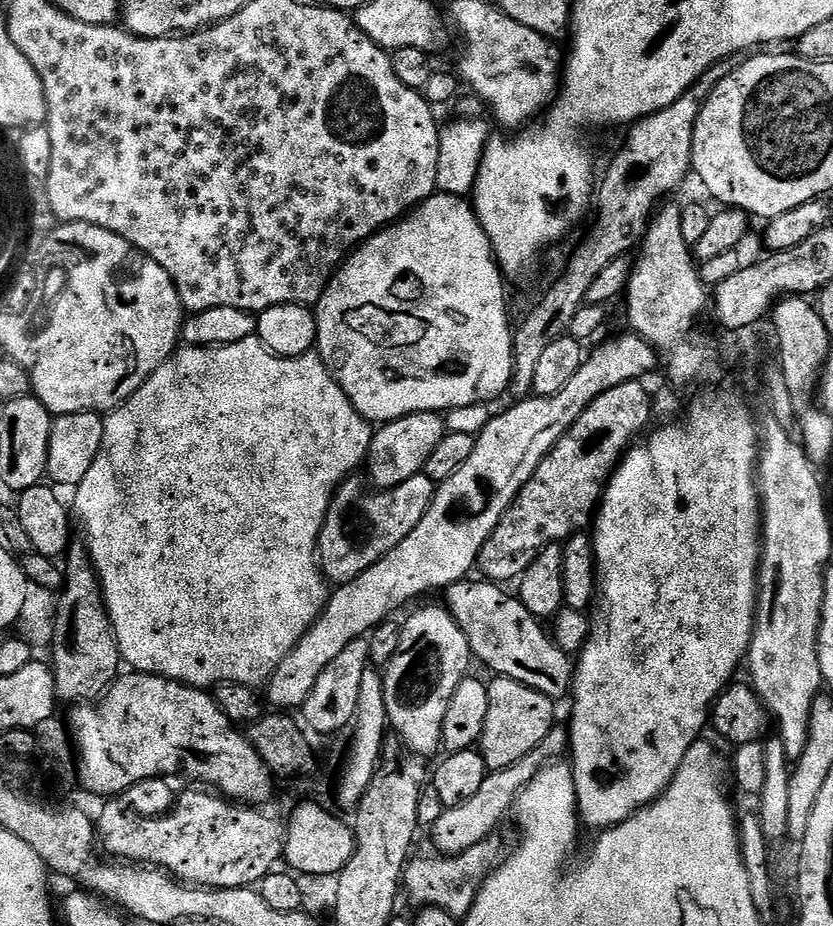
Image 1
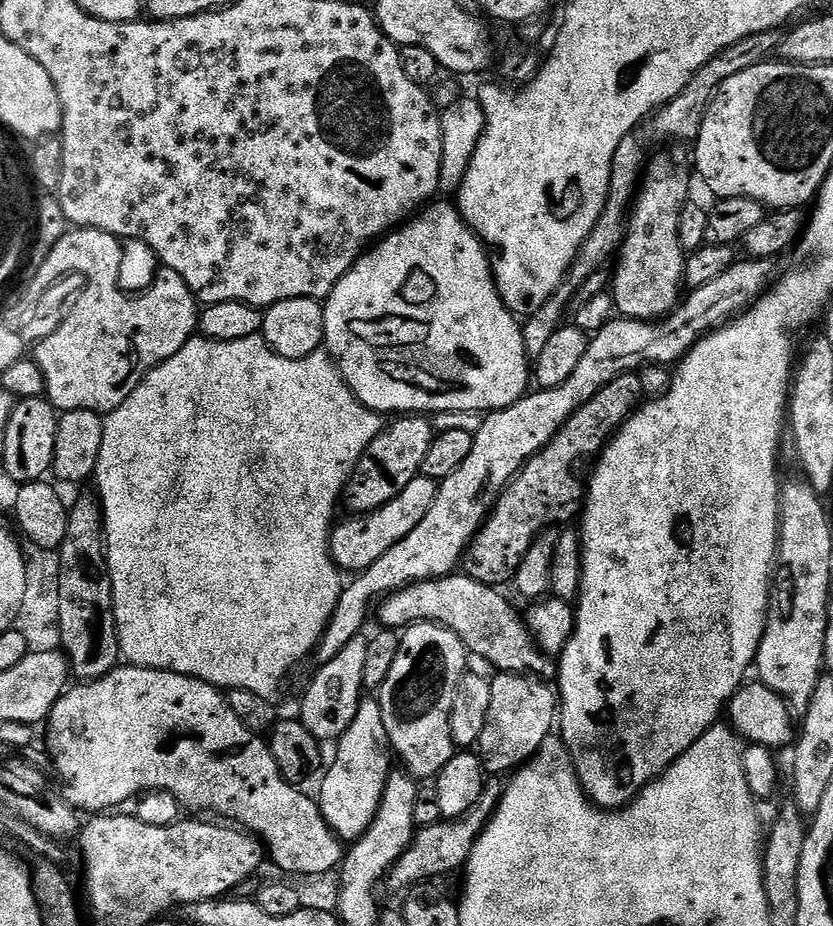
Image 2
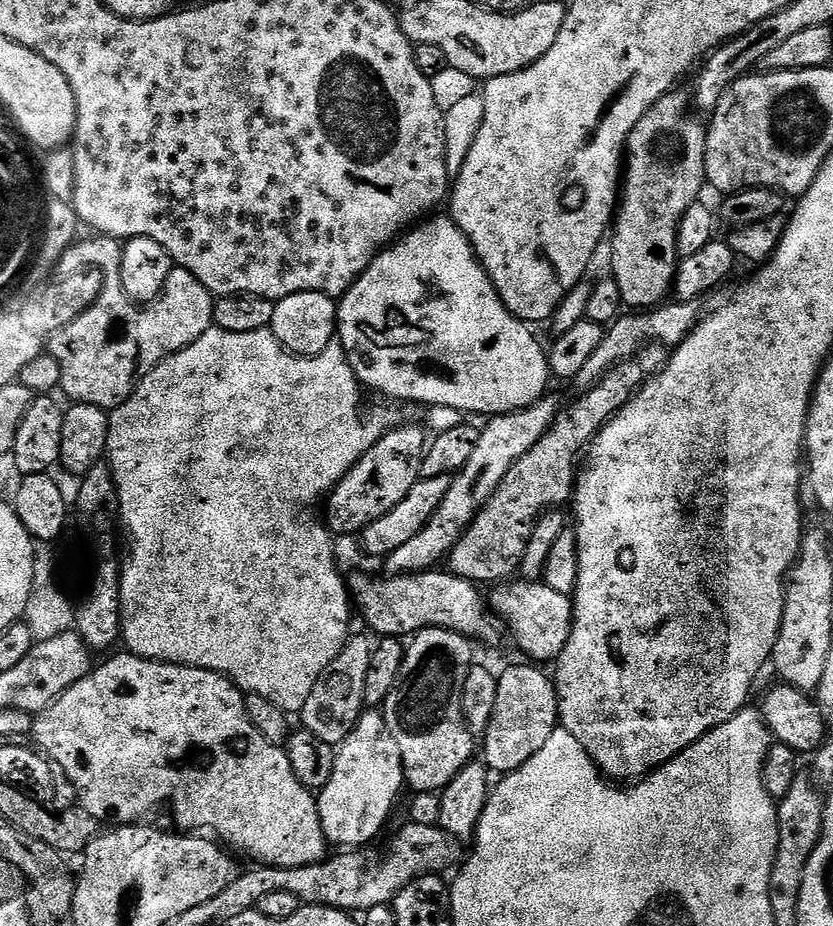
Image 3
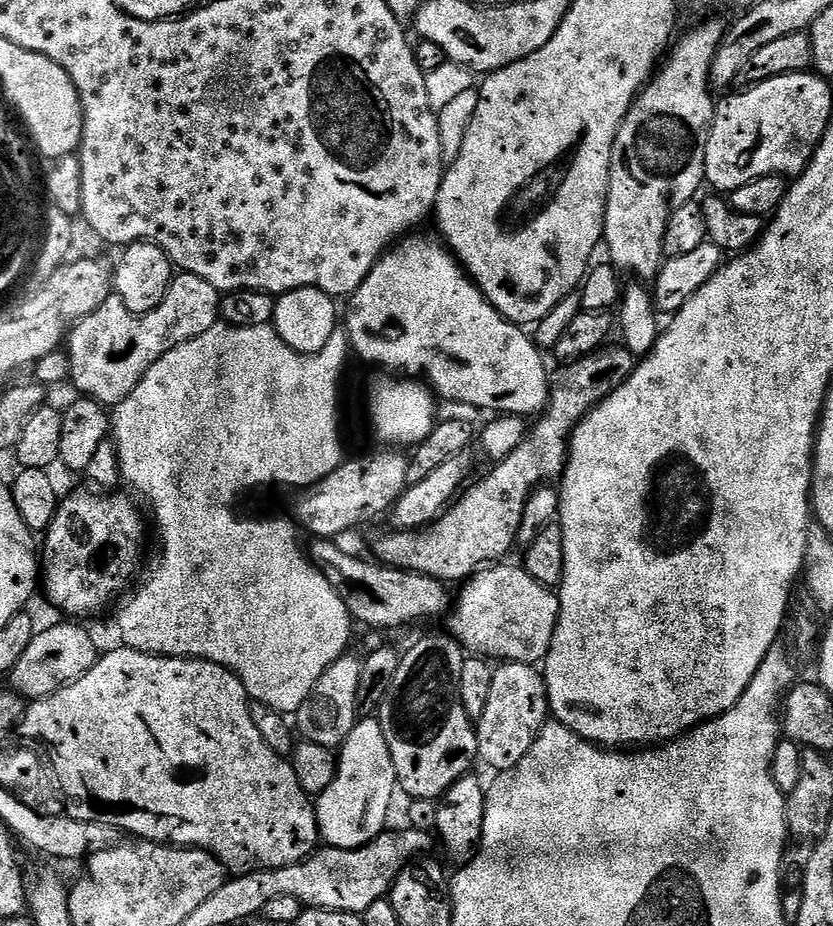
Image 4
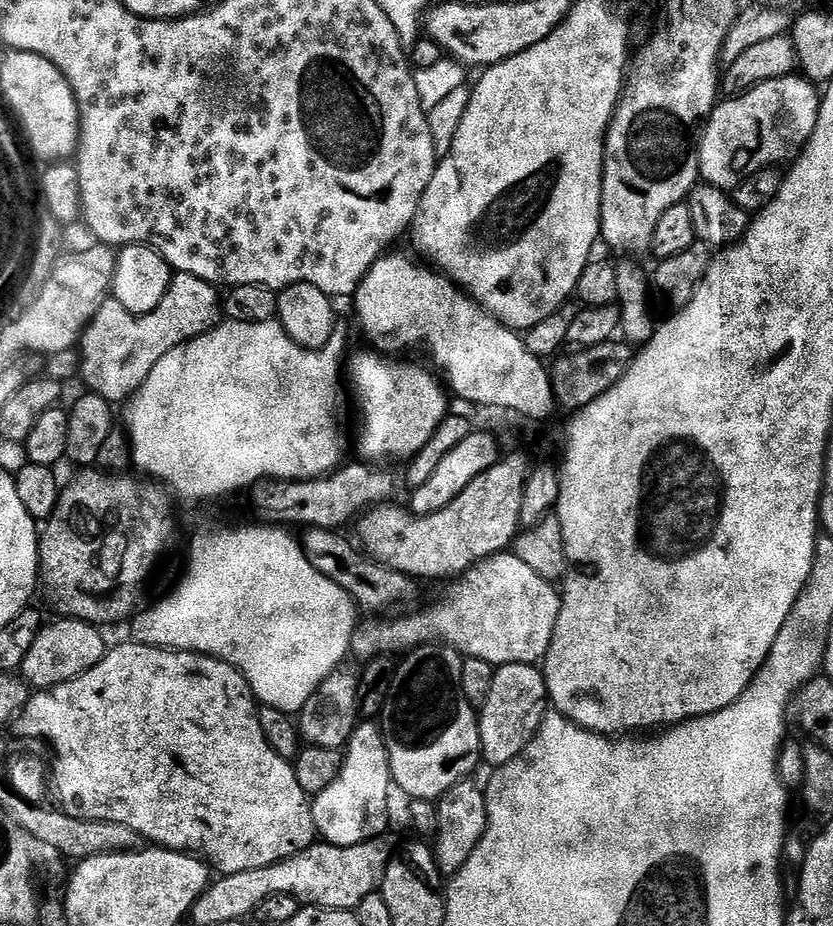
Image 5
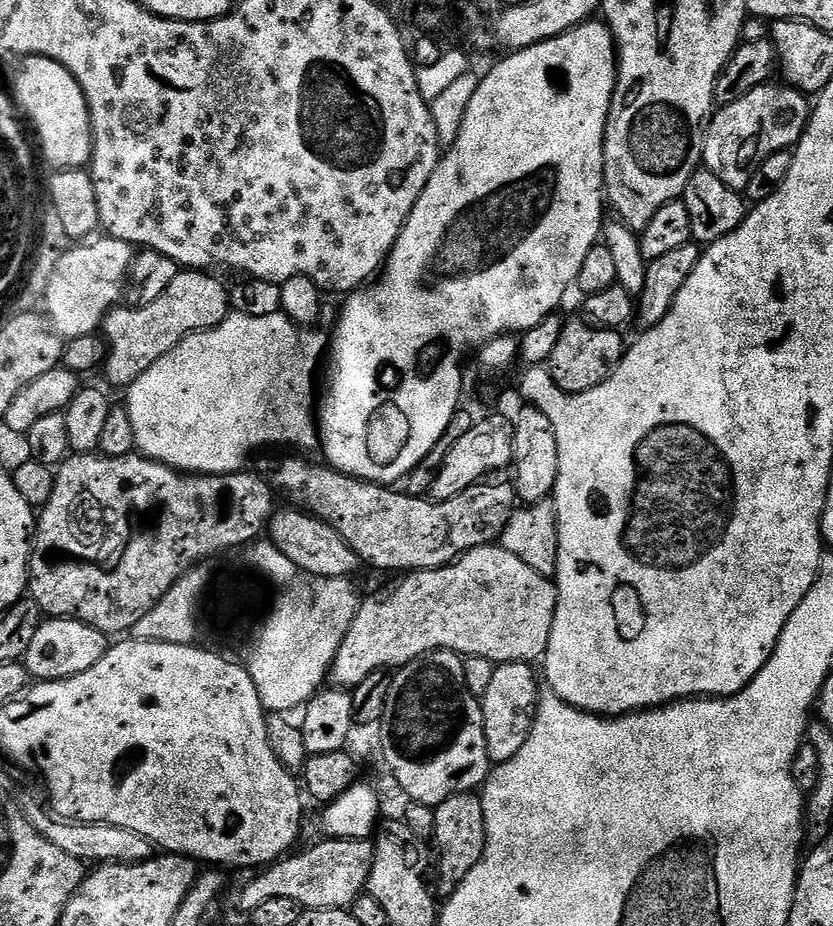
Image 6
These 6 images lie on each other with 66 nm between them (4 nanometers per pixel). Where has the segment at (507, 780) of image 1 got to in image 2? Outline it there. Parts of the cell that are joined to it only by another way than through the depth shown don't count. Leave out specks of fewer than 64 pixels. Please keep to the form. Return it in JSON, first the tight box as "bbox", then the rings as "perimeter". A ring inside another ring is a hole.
{"bbox":[386,778,505,889],"perimeter":[[[492,778],[487,781],[482,790],[482,798],[474,802],[474,806],[464,816],[459,816],[457,820],[441,819],[440,823],[434,826],[420,828],[415,833],[410,842],[410,846],[398,858],[398,862],[392,867],[391,872],[386,877],[387,887],[411,889],[425,882],[435,881],[435,876],[448,876],[451,872],[456,872],[467,865],[472,848],[476,844],[476,839],[484,831],[488,821],[496,812],[496,807],[500,804],[500,798],[504,795],[505,785],[499,784],[499,779]]]}

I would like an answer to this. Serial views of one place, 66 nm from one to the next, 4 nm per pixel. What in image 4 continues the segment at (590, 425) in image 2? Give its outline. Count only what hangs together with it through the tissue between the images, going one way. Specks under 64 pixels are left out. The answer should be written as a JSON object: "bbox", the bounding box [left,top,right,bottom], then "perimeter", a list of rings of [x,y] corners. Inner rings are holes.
{"bbox":[372,347,637,582],"perimeter":[[[601,347],[590,356],[581,356],[579,360],[565,363],[560,366],[564,368],[558,369],[557,372],[555,369],[550,380],[548,407],[535,421],[537,424],[533,428],[531,425],[523,442],[509,456],[493,463],[496,465],[493,466],[492,472],[486,473],[472,489],[469,487],[447,511],[437,516],[431,524],[419,530],[395,530],[396,532],[382,533],[372,544],[373,550],[376,551],[375,559],[379,563],[388,565],[389,568],[403,568],[405,572],[426,574],[433,576],[435,580],[445,582],[451,582],[451,580],[463,582],[480,571],[481,568],[503,561],[507,557],[504,555],[512,547],[517,547],[522,526],[522,514],[526,510],[526,502],[532,496],[532,491],[541,487],[545,482],[552,482],[552,479],[555,481],[557,478],[563,477],[564,468],[568,462],[572,431],[580,425],[581,420],[593,408],[597,408],[608,395],[614,390],[618,390],[618,386],[622,386],[629,374],[636,368],[637,357],[629,353],[626,347],[608,347]]]}

